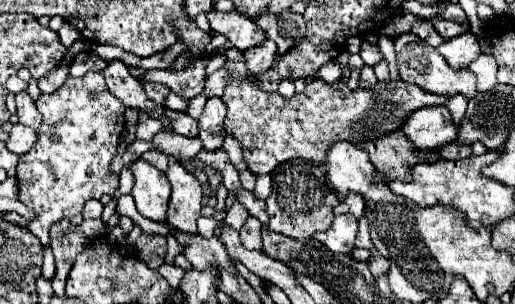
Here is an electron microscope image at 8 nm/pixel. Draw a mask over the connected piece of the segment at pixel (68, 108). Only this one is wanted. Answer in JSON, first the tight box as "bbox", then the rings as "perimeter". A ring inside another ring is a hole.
{"bbox":[16,71,124,245],"perimeter":[[[88,71],[84,77],[68,77],[60,89],[50,95],[40,95],[36,101],[38,111],[42,113],[42,125],[38,129],[38,143],[18,159],[16,177],[18,177],[18,199],[34,211],[34,219],[28,221],[28,229],[48,245],[50,227],[64,219],[82,213],[88,199],[100,199],[102,195],[114,195],[118,189],[118,175],[110,171],[110,161],[116,155],[120,135],[124,133],[124,111],[120,99],[110,95],[102,73]]]}

